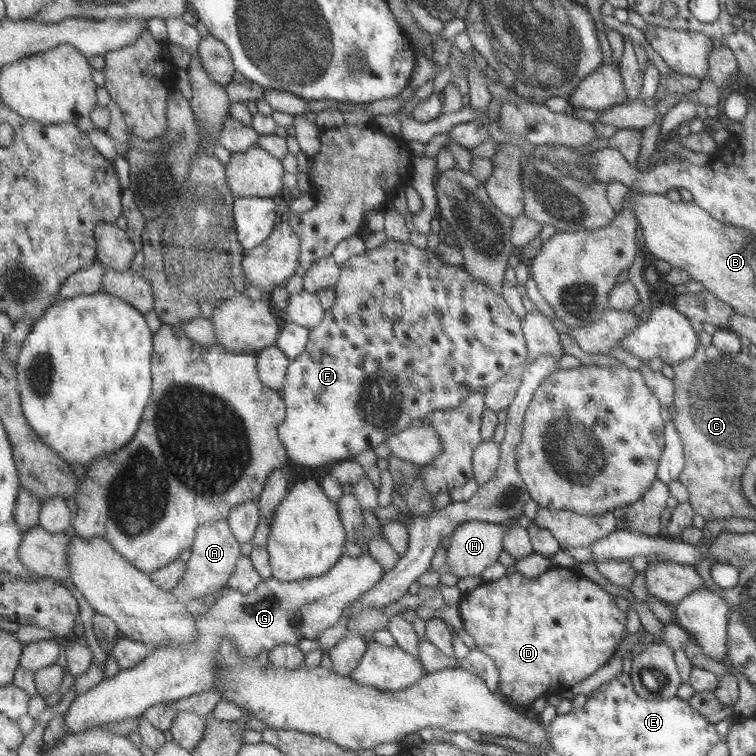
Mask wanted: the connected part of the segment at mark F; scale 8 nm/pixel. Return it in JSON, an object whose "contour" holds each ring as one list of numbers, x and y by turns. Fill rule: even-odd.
{"contour":[[387,239,378,248,367,249,362,254,352,256,340,268,340,278,335,284,334,306,326,311,325,318,316,327,311,329,309,342,298,358,294,359,288,367,284,386,285,401,288,405,286,424,279,427,281,440,289,452,289,457,298,466,324,466,330,460,345,460,350,456,373,449,376,444,382,444,384,440,378,438,388,438,411,426,410,422,414,418,424,418,428,412,449,411,460,406,469,395,485,387,493,386,498,380,509,374,510,369,517,368,518,365,526,362,528,358,528,344,524,344,524,335,520,330,520,320,518,316,508,308,504,298,496,294,494,288,482,280,478,280,472,273,466,272,462,266,444,263,441,257,434,255,430,249,421,249,408,242]]}

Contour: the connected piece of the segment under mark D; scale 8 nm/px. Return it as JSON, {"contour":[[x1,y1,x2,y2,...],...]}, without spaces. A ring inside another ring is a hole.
{"contour":[[554,567,553,570,548,570,535,578,524,577,516,571,515,574,505,575,500,580,484,582,474,588,474,590,461,591,461,599,458,606,462,620,465,622,466,632,476,641,476,649,490,656,498,667,498,691,500,694,506,695,506,698,510,699,511,702,520,705,531,706,536,698,561,695,562,692,570,689,577,682,584,680,586,676,590,676,592,672,596,672,600,666,608,664,608,660,614,656,616,646,618,646,618,642,620,642,620,638,624,636,624,630,626,630,626,626,624,626,626,614,616,606,614,596,608,594,602,586,598,586,592,580,584,578,584,575,580,572,568,568]]}

